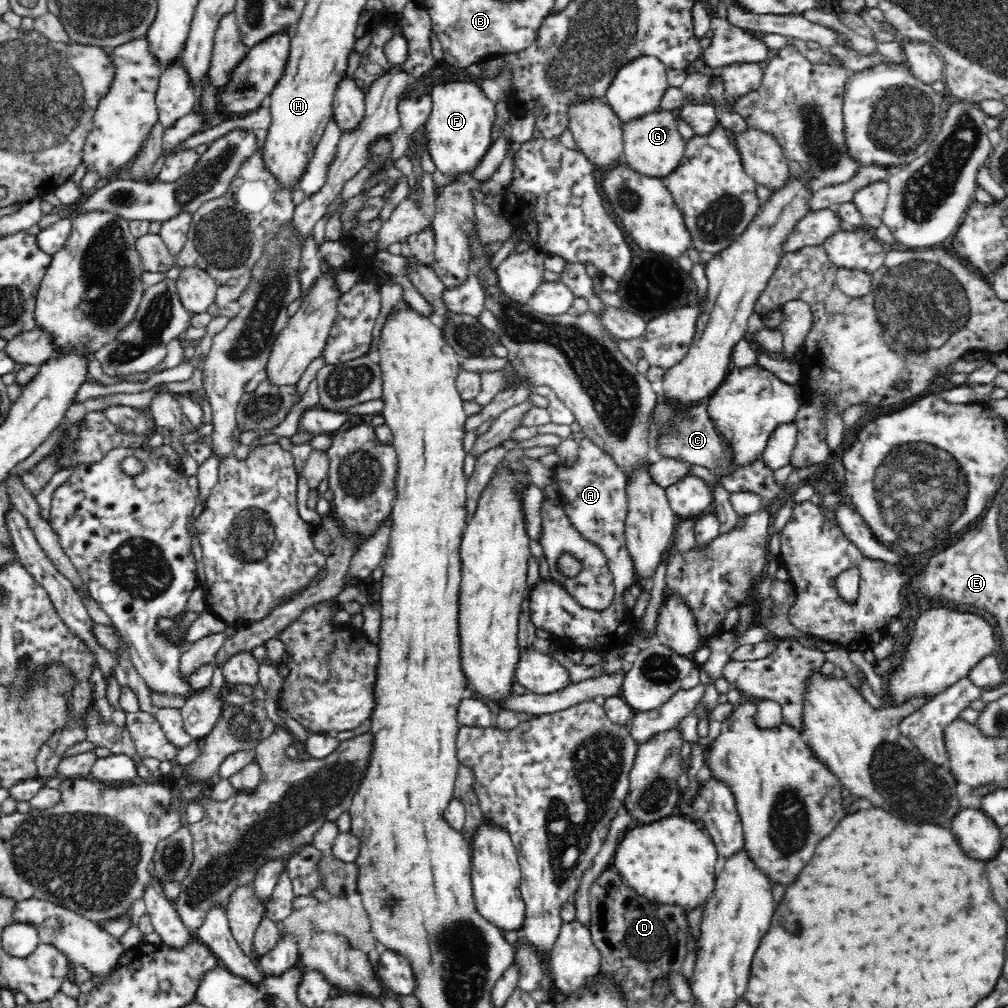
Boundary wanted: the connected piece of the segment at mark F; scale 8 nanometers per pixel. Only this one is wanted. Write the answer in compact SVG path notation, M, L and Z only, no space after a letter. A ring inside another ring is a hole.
M474 82L438 84L432 90L432 101L432 113L424 126L436 168L449 177L473 172L493 144L490 133L496 119L495 103Z

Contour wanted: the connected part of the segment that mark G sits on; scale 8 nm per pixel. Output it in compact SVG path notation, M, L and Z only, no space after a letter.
M654 111L641 118L622 125L624 133L623 154L632 170L640 174L651 175L652 178L664 178L676 170L680 160L684 157L687 142L678 133L679 117L677 112Z

